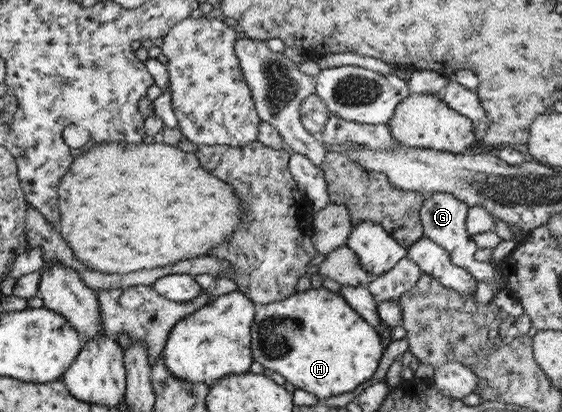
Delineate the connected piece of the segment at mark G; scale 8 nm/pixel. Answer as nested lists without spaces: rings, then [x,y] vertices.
[[[431,193],[426,196],[419,209],[419,219],[422,225],[422,233],[424,237],[429,238],[433,243],[437,243],[439,247],[443,247],[448,253],[450,262],[457,267],[463,267],[471,274],[477,282],[489,283],[498,291],[506,289],[500,272],[493,268],[489,261],[479,262],[473,260],[473,253],[477,250],[477,246],[465,228],[465,215],[468,207],[461,201],[455,200],[453,195],[449,193]]]

